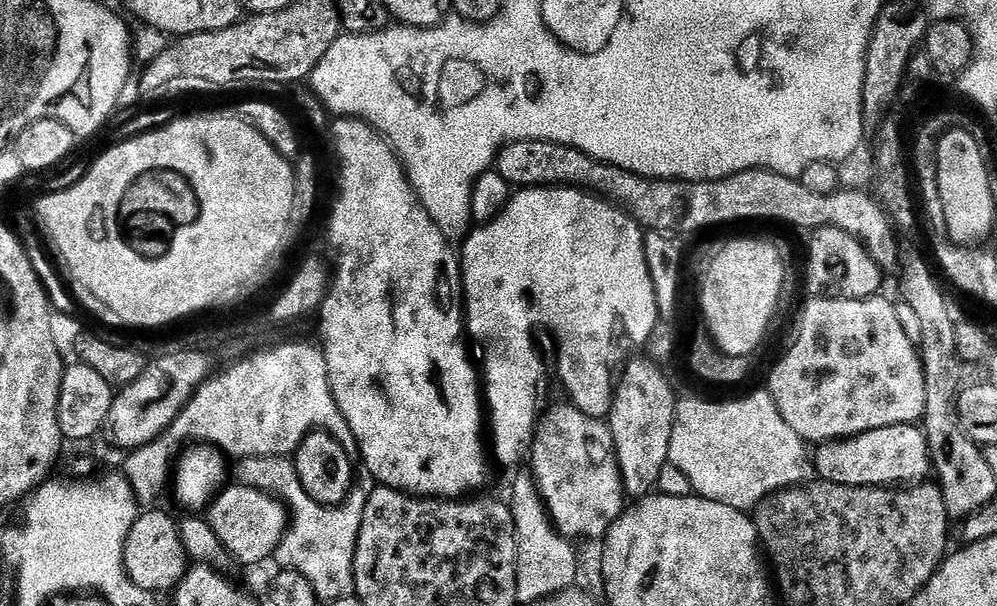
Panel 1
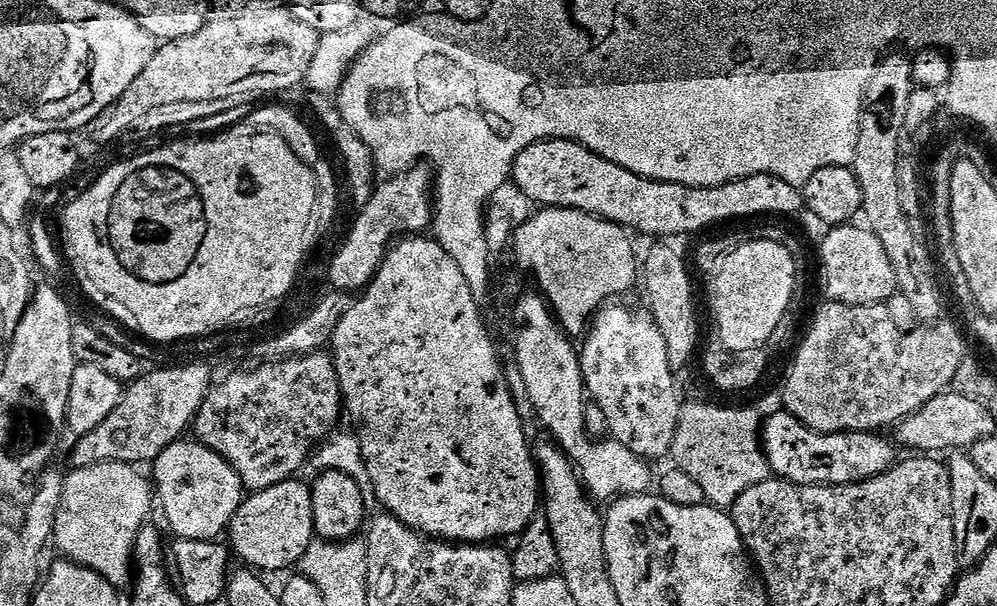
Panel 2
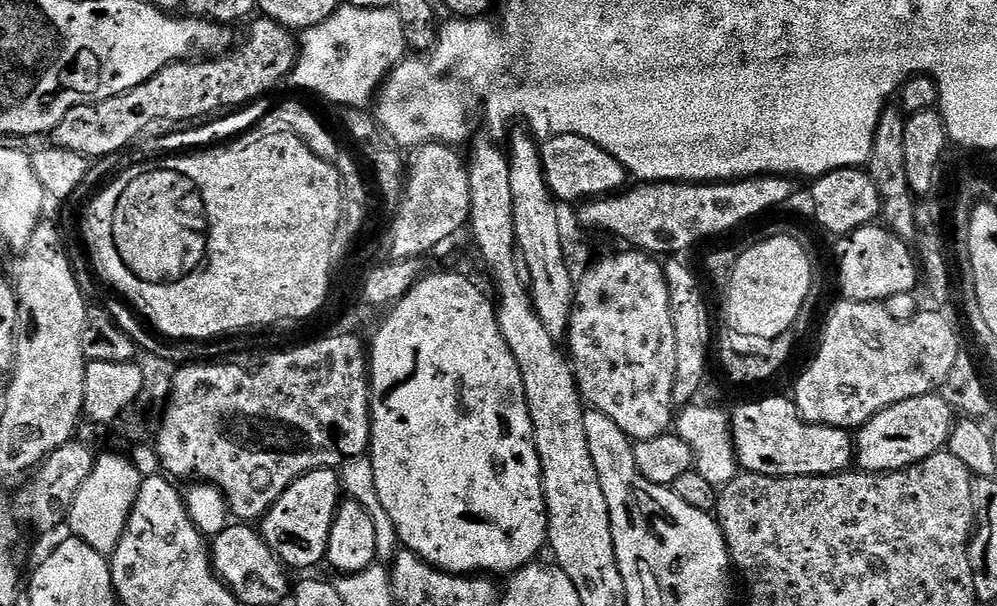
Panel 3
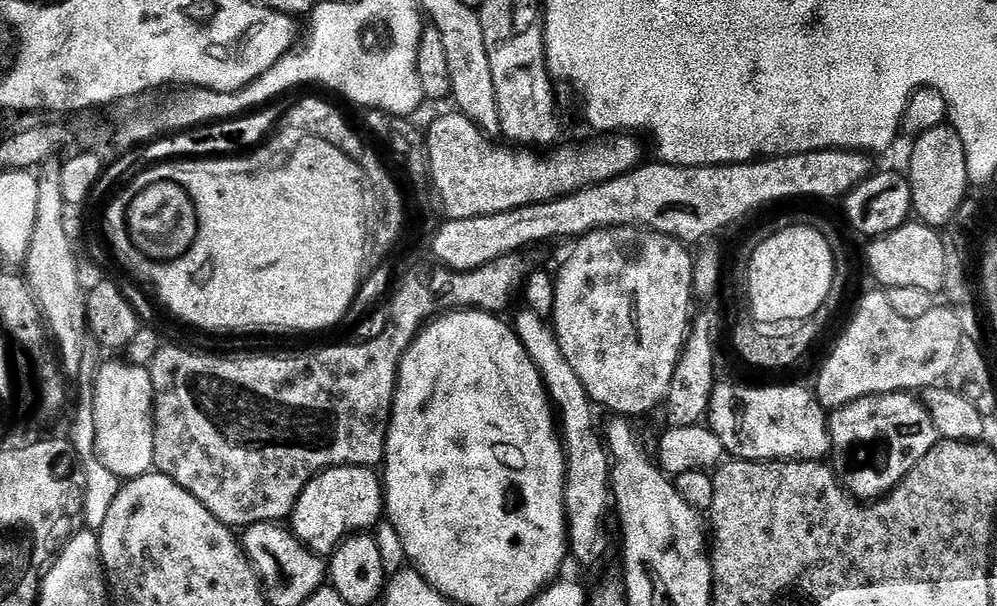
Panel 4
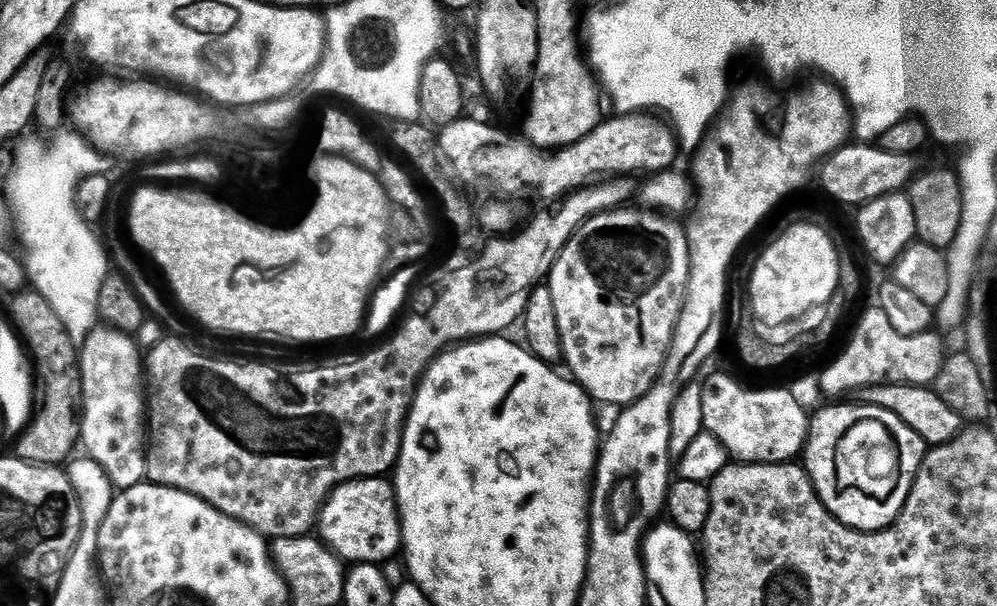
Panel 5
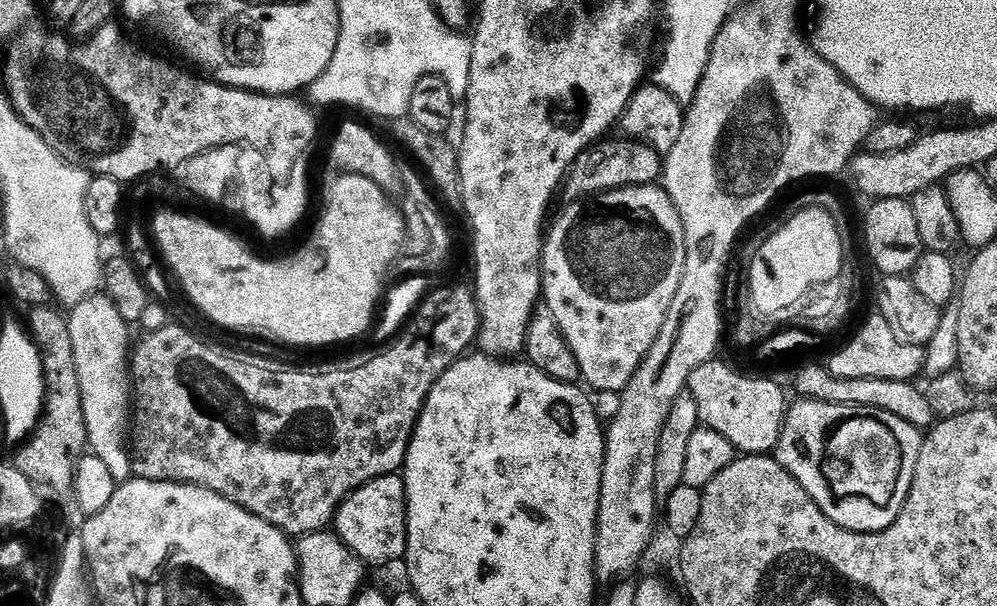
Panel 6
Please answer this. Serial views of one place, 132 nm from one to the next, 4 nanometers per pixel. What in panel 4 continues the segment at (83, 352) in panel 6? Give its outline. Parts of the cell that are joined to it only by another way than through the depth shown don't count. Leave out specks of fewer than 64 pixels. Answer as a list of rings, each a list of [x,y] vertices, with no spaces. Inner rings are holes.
[[[112,358],[109,364],[104,364],[101,368],[99,365],[94,376],[92,394],[94,452],[102,462],[102,466],[106,466],[106,470],[110,470],[125,481],[153,471],[153,402],[154,386],[152,373],[148,368],[138,368],[127,362],[119,364],[116,358]]]

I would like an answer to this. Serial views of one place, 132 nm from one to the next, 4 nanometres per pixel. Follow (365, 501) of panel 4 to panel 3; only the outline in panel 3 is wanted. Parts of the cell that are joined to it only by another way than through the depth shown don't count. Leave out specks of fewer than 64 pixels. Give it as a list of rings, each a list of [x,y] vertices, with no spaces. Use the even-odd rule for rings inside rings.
[[[331,467],[315,468],[314,471],[298,477],[272,503],[259,521],[258,531],[281,564],[289,569],[312,568],[325,559],[332,522],[341,501],[341,477]]]

